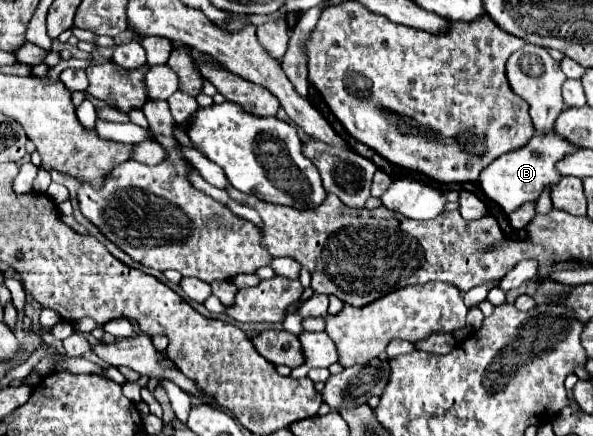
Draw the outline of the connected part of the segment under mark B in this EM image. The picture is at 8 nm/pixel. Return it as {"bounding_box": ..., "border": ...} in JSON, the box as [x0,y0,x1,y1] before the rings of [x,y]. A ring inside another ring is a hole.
{"bounding_box":[479,133,577,213],"border":[[[555,133],[535,135],[535,137],[531,137],[531,141],[525,147],[521,147],[509,155],[501,155],[501,159],[495,159],[489,167],[485,167],[485,171],[481,171],[481,175],[479,175],[481,193],[491,203],[501,207],[505,213],[513,213],[523,203],[535,201],[545,185],[555,185],[561,179],[561,175],[555,169],[555,163],[563,155],[567,155],[575,149],[577,147],[573,143],[561,139]]]}

